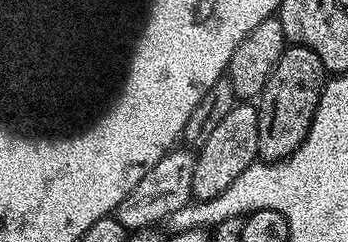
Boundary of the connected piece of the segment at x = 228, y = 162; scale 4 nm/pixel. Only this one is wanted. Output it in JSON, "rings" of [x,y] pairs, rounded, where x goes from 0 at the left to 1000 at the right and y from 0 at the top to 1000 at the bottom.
{"rings":[[[675,421],[655,471],[644,471],[644,488],[632,488],[632,504],[621,504],[615,533],[592,558],[557,649],[546,802],[560,831],[609,822],[644,793],[718,678],[744,657],[739,471],[741,450],[727,426]]]}

